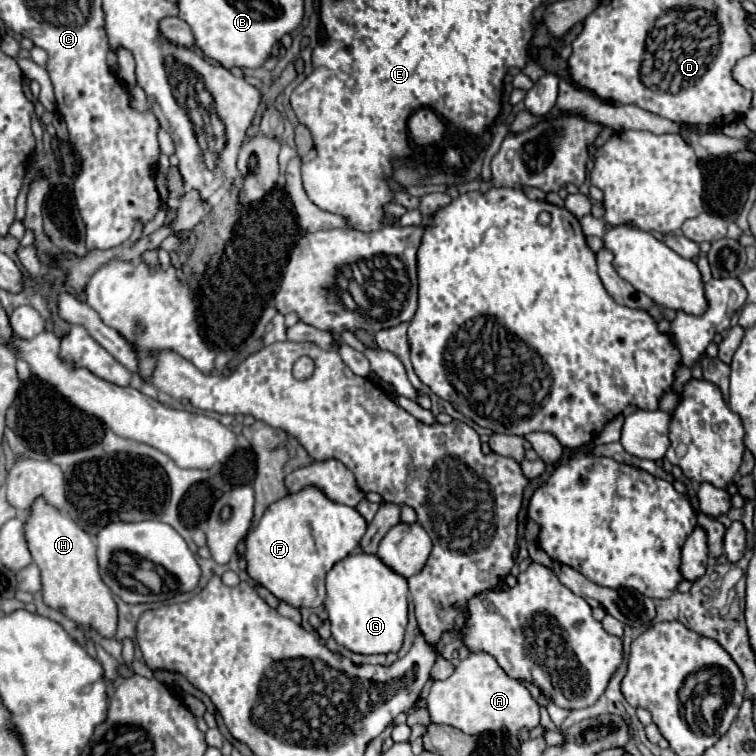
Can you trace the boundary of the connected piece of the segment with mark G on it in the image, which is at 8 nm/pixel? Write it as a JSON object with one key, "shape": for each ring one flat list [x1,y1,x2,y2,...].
{"shape":[[350,554,326,576,326,612,332,638,356,654,398,652,408,624,408,584,372,554]]}

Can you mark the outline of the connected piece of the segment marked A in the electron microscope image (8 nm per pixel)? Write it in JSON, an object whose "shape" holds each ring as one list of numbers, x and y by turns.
{"shape":[[468,654,452,676,436,680,428,694,428,712,434,724,448,724,466,734,480,734,486,730,506,728,516,734,520,728,532,730,540,724,538,704,530,692,518,682,508,678,496,660,488,654]]}

